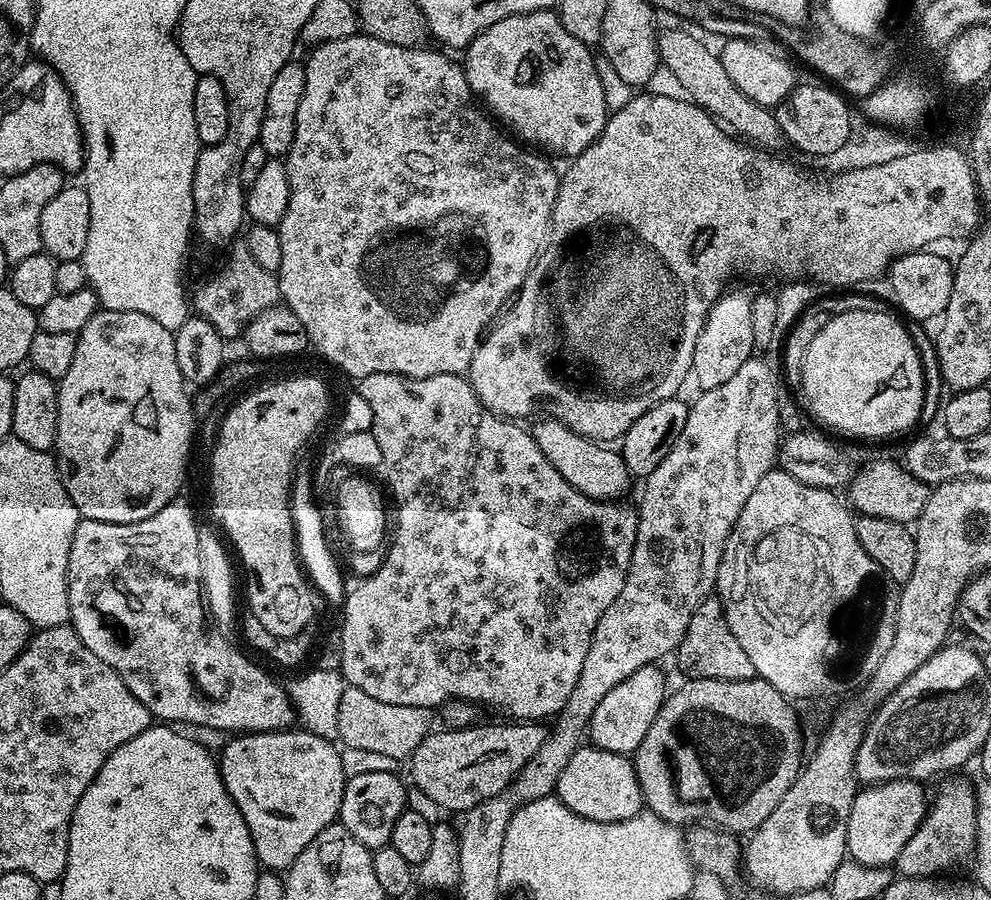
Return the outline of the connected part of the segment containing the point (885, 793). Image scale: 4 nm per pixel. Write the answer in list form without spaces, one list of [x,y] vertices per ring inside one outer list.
[[[891,780],[861,787],[850,806],[846,826],[847,855],[859,864],[875,868],[895,865],[898,854],[902,854],[902,846],[910,842],[928,812],[930,796],[924,793],[924,788],[919,780]]]

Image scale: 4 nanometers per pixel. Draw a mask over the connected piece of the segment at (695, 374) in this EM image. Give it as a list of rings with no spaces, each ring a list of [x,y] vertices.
[[[725,291],[720,299],[708,311],[708,316],[698,333],[698,342],[694,346],[691,379],[696,379],[700,392],[714,390],[714,386],[722,386],[739,370],[742,362],[752,359],[755,344],[753,330],[750,326],[750,310],[752,296],[743,296],[740,292]]]

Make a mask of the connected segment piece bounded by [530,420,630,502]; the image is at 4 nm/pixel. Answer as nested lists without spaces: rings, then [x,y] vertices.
[[[540,420],[536,425],[531,425],[530,431],[533,438],[538,442],[538,450],[546,454],[546,458],[582,494],[586,494],[595,500],[607,500],[616,502],[628,488],[630,473],[624,465],[624,460],[615,447],[605,446],[603,443],[587,440],[585,436],[579,436],[576,432],[559,430],[556,432],[556,424],[552,420]]]

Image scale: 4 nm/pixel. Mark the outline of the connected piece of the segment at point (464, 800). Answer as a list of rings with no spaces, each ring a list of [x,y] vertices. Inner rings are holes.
[[[540,722],[480,723],[444,732],[432,730],[411,754],[411,783],[432,798],[445,813],[463,814],[469,808],[486,802],[486,798],[502,794],[512,785],[522,766],[538,754],[549,733],[549,729]]]

